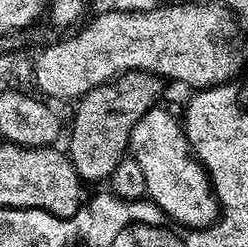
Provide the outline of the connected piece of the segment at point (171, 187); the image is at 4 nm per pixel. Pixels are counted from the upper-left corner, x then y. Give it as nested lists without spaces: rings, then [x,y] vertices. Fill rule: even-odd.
[[[156,106],[136,122],[130,135],[132,159],[144,170],[146,196],[166,213],[175,225],[208,228],[220,215],[210,177],[191,148],[185,127],[162,106]]]

